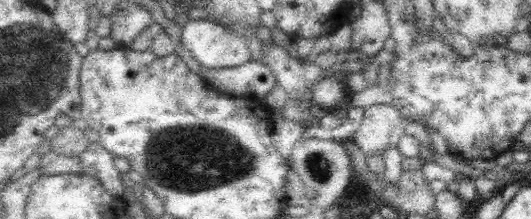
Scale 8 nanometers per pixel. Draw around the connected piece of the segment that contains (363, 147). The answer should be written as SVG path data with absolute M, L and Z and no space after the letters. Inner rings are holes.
M376 104L364 108L363 119L351 140L367 158L383 156L388 147L397 147L400 137L405 134L402 114L393 105Z

